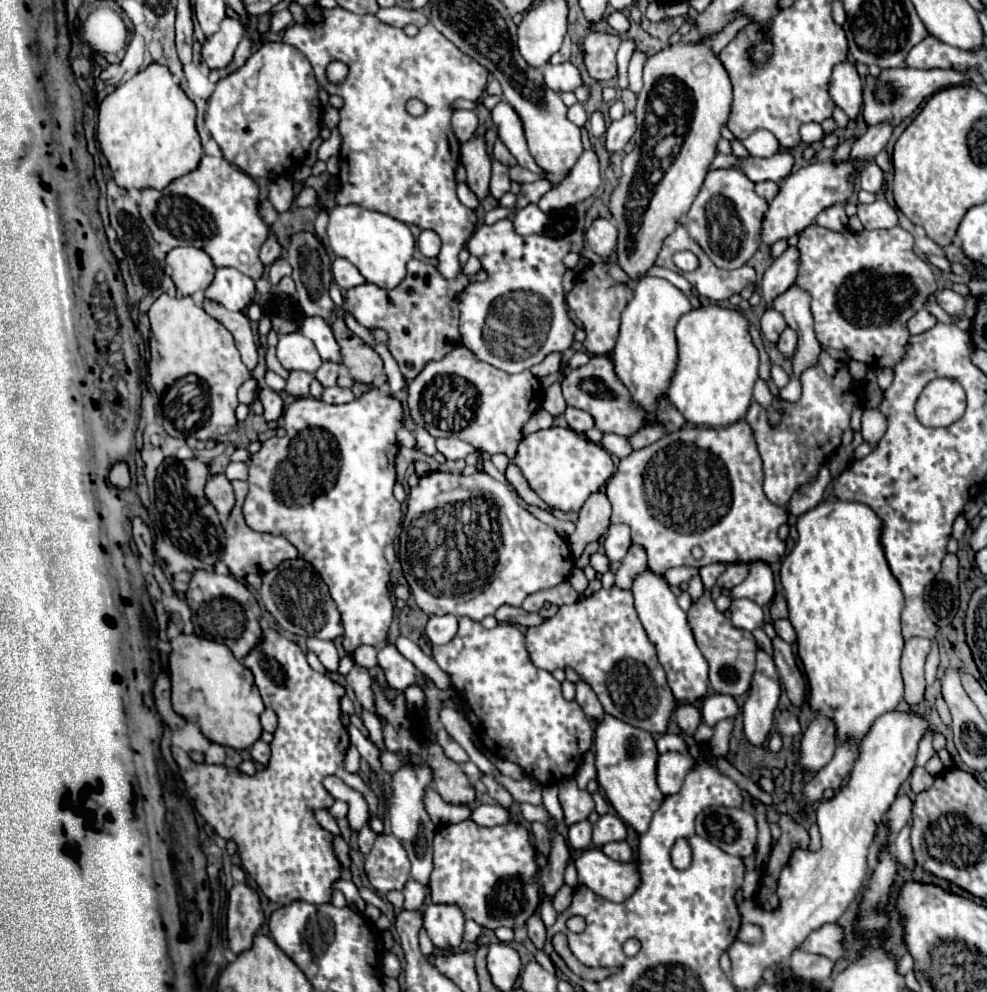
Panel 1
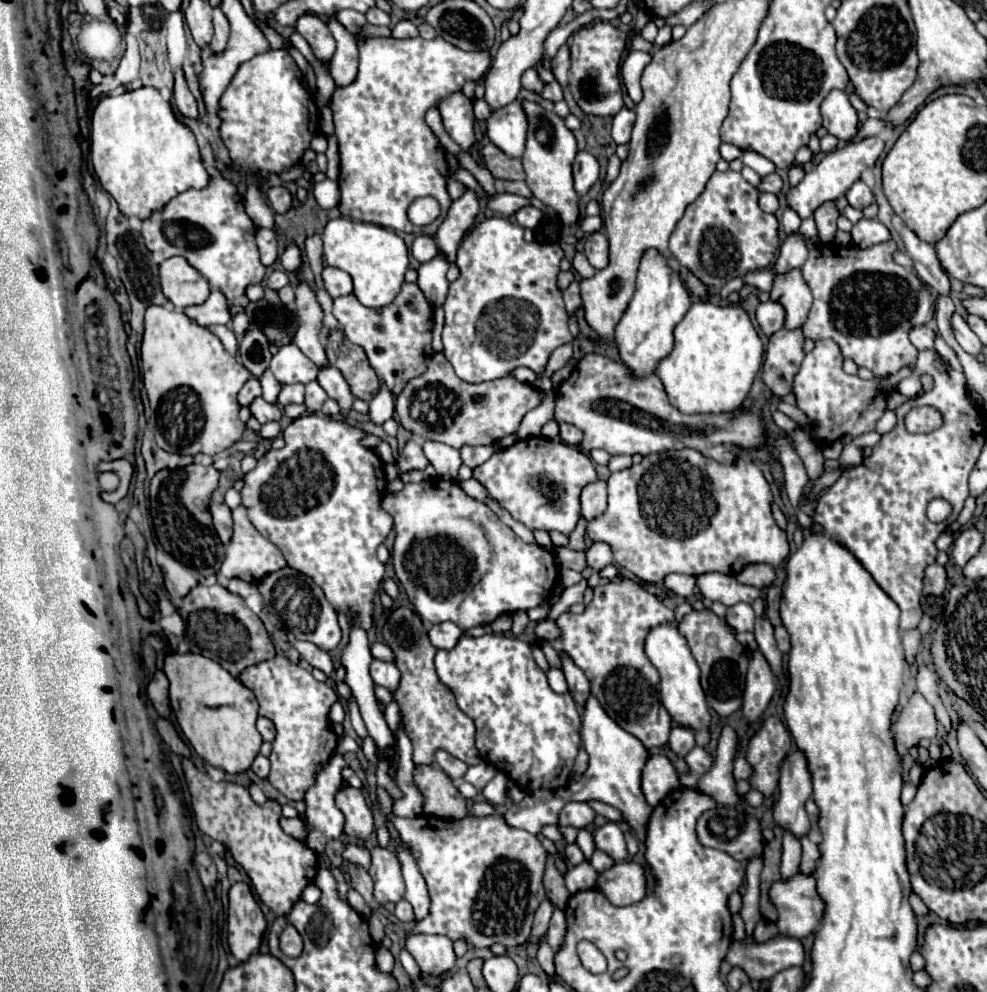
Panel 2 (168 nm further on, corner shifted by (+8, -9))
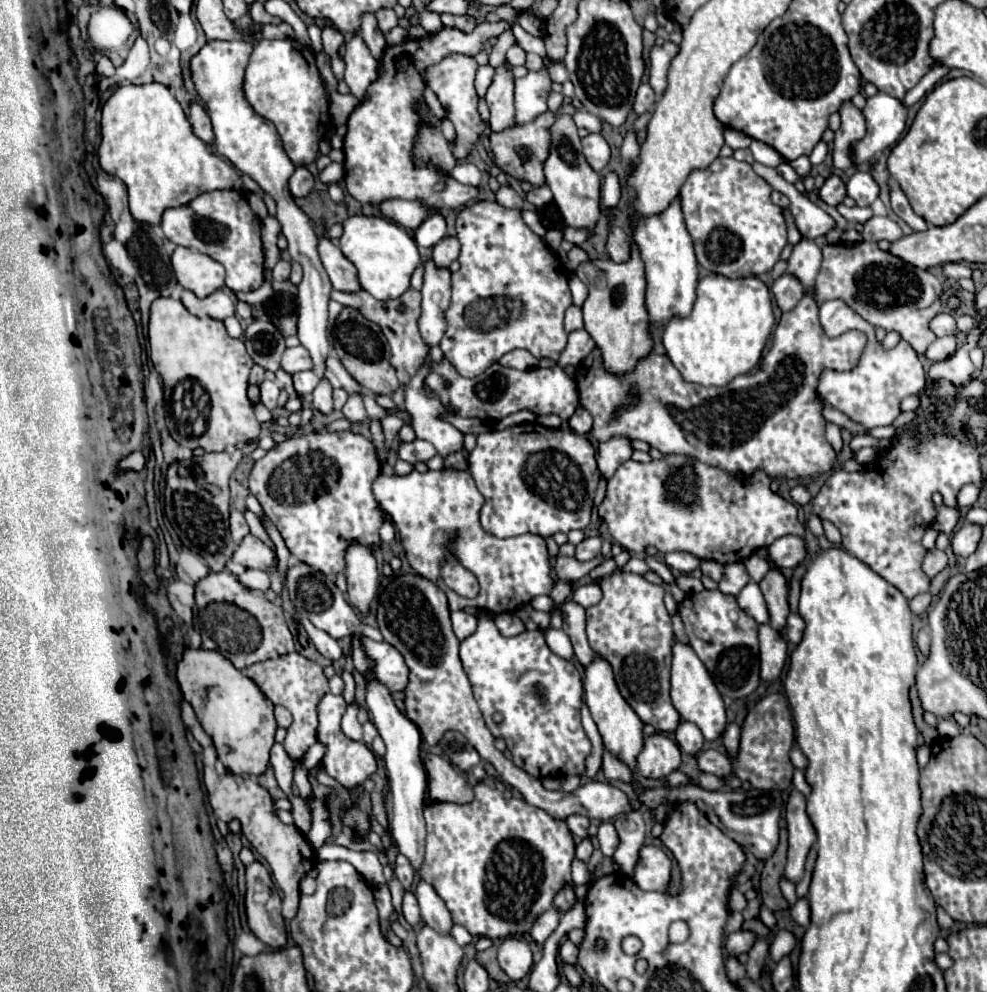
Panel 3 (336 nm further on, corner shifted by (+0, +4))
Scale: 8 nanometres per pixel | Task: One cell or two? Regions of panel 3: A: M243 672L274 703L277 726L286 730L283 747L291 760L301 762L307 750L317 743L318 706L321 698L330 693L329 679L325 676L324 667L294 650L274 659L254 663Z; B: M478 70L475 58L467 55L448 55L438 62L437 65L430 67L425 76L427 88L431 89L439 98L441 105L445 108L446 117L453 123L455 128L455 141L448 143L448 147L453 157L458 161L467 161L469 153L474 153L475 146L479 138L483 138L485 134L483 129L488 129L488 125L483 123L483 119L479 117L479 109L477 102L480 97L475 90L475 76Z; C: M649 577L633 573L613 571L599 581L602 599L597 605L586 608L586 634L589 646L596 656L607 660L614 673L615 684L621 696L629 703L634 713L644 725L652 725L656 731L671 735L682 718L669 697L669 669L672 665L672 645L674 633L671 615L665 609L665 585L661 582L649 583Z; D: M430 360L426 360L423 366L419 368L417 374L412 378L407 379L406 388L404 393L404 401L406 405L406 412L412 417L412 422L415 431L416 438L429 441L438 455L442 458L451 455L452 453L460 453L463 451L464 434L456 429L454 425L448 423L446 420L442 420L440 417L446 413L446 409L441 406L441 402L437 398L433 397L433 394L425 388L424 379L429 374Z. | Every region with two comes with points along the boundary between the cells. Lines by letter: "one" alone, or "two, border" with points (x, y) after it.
A: two, border (274, 706), (280, 704), (289, 711), (291, 721), (286, 730)
B: one
C: one
D: one

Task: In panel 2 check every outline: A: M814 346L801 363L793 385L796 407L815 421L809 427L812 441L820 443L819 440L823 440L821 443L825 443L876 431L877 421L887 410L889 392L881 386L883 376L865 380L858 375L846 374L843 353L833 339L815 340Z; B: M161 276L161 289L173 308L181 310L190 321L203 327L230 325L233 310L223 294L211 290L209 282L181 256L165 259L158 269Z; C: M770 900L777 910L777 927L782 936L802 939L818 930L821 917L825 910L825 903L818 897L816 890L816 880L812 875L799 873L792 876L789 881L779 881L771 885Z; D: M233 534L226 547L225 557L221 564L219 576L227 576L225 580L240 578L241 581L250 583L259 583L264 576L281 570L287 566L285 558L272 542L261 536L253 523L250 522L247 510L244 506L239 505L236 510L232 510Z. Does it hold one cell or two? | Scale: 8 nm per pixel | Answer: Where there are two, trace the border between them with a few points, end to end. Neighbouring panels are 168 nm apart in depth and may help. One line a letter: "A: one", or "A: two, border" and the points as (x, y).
A: one
B: two, border (212, 291), (201, 303), (189, 305), (181, 310)
C: one
D: one

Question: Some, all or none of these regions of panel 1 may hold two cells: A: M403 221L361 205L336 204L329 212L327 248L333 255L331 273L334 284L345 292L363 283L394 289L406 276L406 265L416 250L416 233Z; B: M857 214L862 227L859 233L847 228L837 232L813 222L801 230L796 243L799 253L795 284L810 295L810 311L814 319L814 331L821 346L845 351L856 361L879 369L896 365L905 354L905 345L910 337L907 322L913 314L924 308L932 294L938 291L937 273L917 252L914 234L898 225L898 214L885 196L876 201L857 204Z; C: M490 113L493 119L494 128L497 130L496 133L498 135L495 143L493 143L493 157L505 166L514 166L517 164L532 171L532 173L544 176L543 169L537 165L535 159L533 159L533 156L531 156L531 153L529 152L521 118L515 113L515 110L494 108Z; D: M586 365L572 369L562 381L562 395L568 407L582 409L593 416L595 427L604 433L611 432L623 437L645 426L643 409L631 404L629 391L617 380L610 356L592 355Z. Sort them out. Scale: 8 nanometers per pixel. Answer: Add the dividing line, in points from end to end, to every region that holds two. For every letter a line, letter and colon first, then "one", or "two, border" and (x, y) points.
A: two, border (333, 257), (346, 258), (366, 281)
B: two, border (897, 225), (879, 229), (861, 228)
C: two, border (497, 138), (503, 143), (516, 163)
D: one

